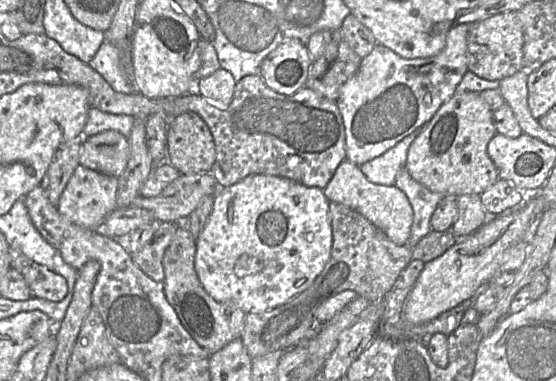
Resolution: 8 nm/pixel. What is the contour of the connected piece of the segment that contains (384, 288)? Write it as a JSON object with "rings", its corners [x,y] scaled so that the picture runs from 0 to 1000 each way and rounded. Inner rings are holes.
{"rings":[[[592,530],[592,559],[597,604],[595,669],[583,706],[568,727],[561,748],[505,803],[473,822],[442,824],[433,890],[451,942],[500,919],[527,916],[543,895],[567,885],[572,869],[561,866],[565,816],[583,787],[595,777],[622,761],[635,761],[646,777],[664,785],[667,795],[689,787],[689,780],[705,756],[719,717],[741,682],[743,656],[736,646],[710,640],[689,606],[642,554],[612,533]]]}

